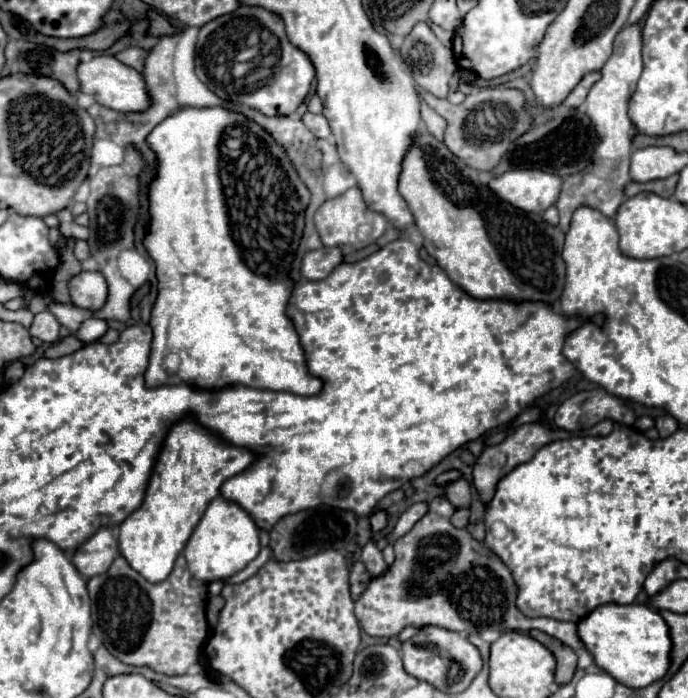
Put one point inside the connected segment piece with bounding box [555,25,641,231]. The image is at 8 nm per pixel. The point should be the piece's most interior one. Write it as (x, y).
(601, 188)

